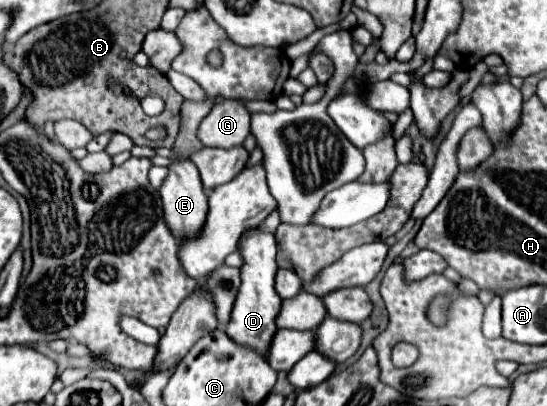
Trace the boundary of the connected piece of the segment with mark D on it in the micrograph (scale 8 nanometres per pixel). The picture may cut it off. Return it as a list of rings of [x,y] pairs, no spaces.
[[[262,227],[248,229],[238,243],[238,253],[242,255],[242,261],[244,261],[240,267],[242,285],[240,285],[240,291],[238,291],[238,297],[234,303],[232,319],[226,325],[226,333],[242,345],[256,347],[256,351],[262,357],[266,357],[270,339],[276,333],[274,319],[276,319],[276,315],[280,311],[280,303],[282,303],[280,295],[274,289],[274,275],[278,271],[278,265],[274,259],[276,257],[276,239],[274,239],[274,235],[268,235],[268,231],[264,231]]]

